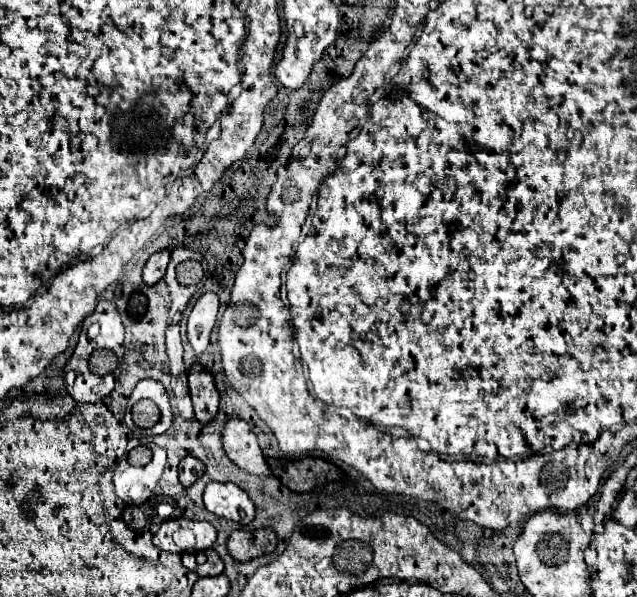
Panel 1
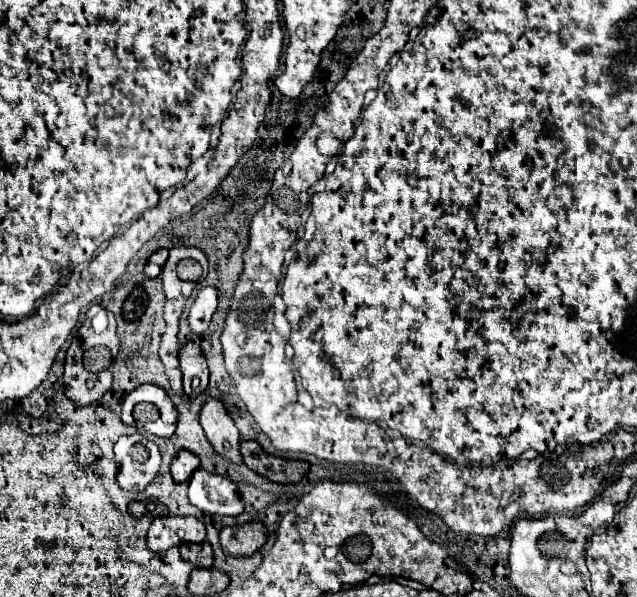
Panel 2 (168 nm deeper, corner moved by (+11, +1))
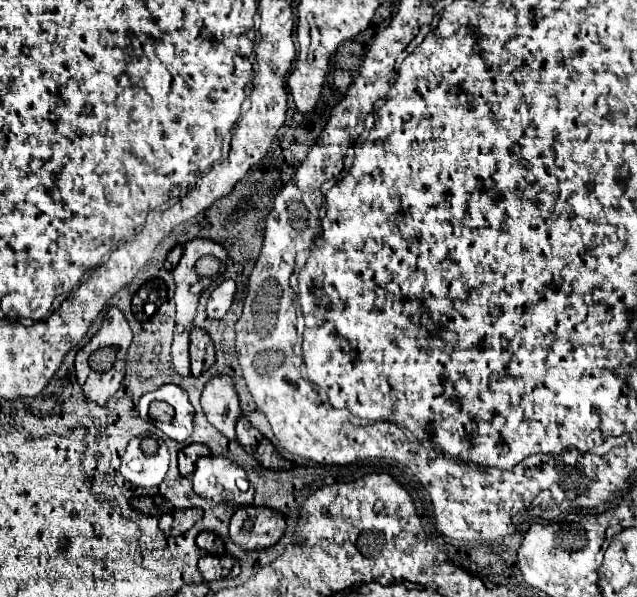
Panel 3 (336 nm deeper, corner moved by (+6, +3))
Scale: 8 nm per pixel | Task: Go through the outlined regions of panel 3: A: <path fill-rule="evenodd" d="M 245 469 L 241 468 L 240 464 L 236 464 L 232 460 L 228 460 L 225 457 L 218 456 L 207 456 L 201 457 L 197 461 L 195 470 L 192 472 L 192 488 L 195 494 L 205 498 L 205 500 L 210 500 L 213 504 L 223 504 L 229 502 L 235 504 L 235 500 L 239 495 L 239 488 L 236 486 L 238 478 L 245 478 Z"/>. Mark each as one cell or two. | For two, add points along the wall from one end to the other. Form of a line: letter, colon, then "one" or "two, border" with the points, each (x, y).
A: one

